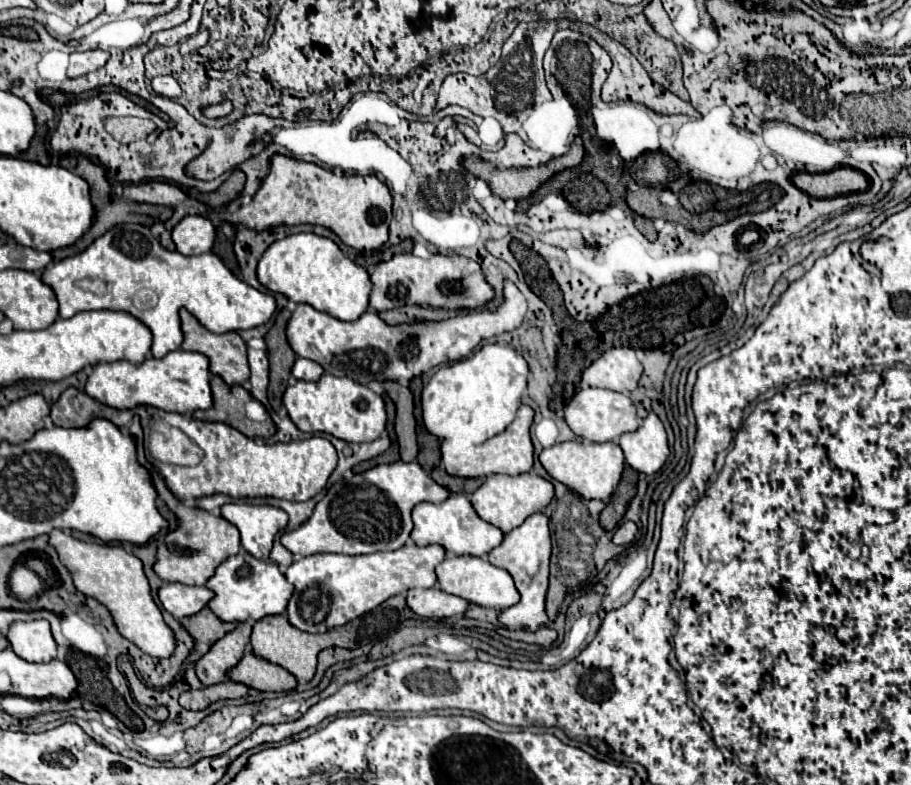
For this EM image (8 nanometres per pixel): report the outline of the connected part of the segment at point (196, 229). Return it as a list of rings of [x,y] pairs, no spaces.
[[[187,216],[173,228],[173,242],[185,256],[209,252],[215,242],[215,226],[205,216]]]

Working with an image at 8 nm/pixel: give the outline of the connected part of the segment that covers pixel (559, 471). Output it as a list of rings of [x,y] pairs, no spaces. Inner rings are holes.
[[[561,442],[561,444],[553,444],[551,448],[545,448],[539,454],[539,460],[553,478],[573,488],[583,498],[597,498],[603,502],[609,502],[611,494],[617,488],[617,482],[621,480],[621,472],[625,468],[623,450],[615,442],[603,442],[603,444],[599,442]]]

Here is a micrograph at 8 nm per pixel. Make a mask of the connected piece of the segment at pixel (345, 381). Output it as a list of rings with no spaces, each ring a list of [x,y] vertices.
[[[325,374],[319,382],[295,382],[283,394],[283,404],[301,432],[325,432],[345,442],[371,442],[385,430],[385,402],[371,388],[349,378]]]

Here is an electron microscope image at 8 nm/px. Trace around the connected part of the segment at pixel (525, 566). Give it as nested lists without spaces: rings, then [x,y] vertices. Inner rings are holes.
[[[545,514],[529,516],[519,528],[511,530],[497,548],[489,552],[489,562],[499,568],[505,568],[513,576],[515,586],[521,594],[519,604],[505,608],[499,614],[499,622],[505,628],[537,630],[539,626],[545,626],[549,622],[545,612],[545,596],[549,588],[549,558],[551,558],[551,532],[549,532],[549,518]]]

